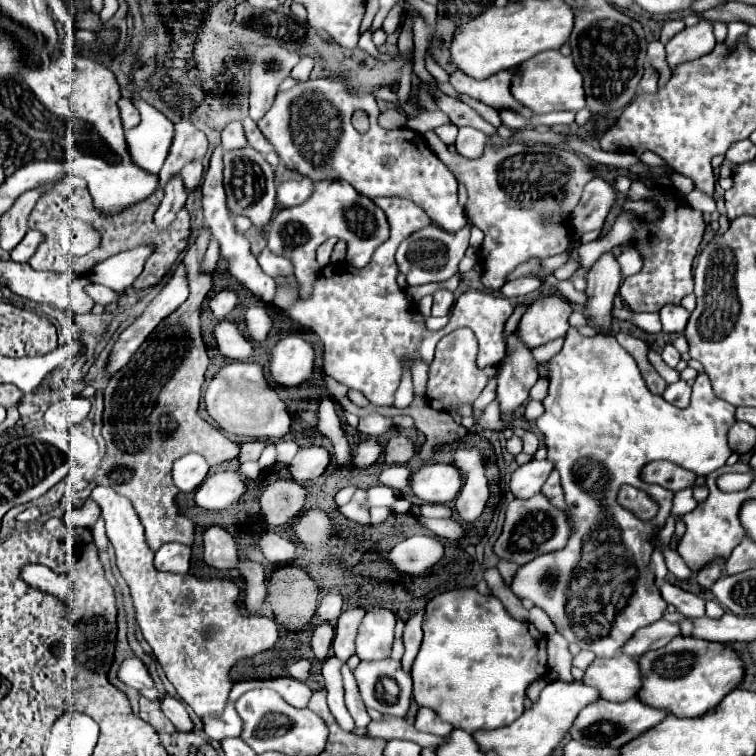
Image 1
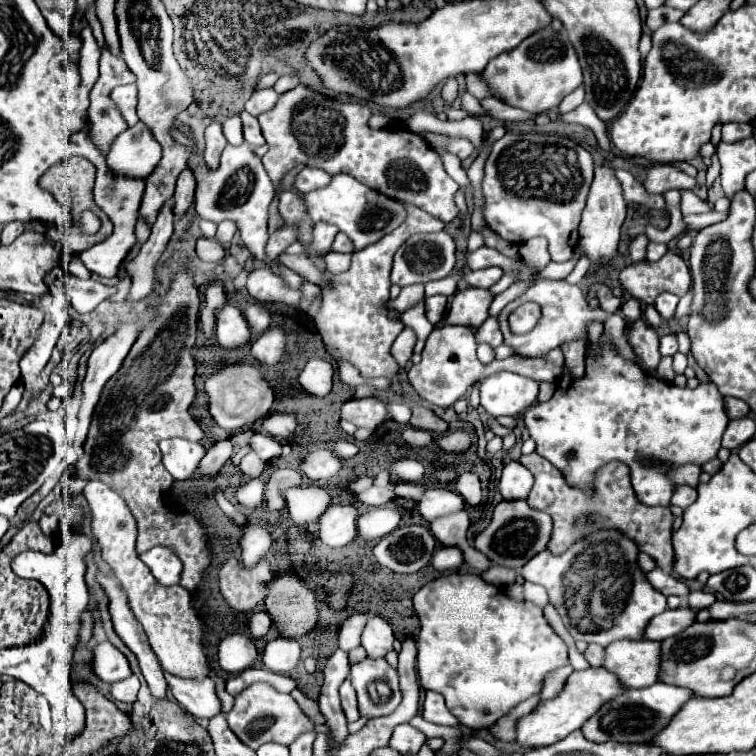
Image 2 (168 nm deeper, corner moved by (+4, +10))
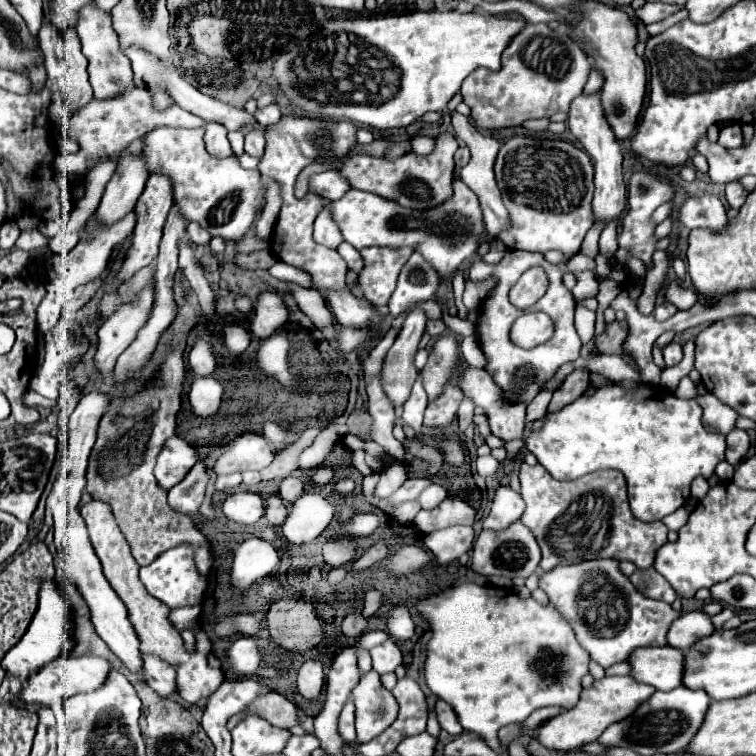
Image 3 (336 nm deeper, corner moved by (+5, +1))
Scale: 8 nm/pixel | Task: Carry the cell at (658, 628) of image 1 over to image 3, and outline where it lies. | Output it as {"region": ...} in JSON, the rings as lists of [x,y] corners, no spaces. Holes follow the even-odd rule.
{"region":[[[688,612],[682,614],[678,620],[674,620],[670,632],[668,632],[668,644],[680,650],[686,650],[686,646],[692,646],[694,642],[698,642],[698,638],[704,638],[706,634],[714,632],[714,624],[712,618],[702,612]]]}

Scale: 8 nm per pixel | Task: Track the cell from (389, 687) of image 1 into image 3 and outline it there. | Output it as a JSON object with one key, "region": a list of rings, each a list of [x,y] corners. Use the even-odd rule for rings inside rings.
{"region":[[[368,672],[352,690],[356,704],[356,742],[366,744],[382,734],[398,714],[398,704],[392,692],[384,690],[378,672]]]}

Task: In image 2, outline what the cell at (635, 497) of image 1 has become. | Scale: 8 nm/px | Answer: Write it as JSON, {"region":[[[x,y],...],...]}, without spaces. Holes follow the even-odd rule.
{"region":[[[531,453],[531,455],[521,455],[519,461],[523,461],[523,465],[535,477],[535,485],[533,485],[527,501],[535,509],[549,513],[553,519],[553,535],[547,545],[549,551],[559,555],[571,543],[575,543],[577,539],[581,539],[597,529],[617,529],[617,531],[625,533],[627,537],[635,539],[639,551],[651,555],[661,569],[673,567],[675,551],[673,551],[671,537],[675,517],[669,507],[647,507],[637,499],[637,495],[631,487],[631,481],[629,481],[629,467],[625,463],[611,461],[609,465],[605,465],[599,471],[597,481],[595,481],[595,497],[589,499],[589,497],[585,497],[583,491],[571,489],[565,483],[561,471],[545,457]]]}

